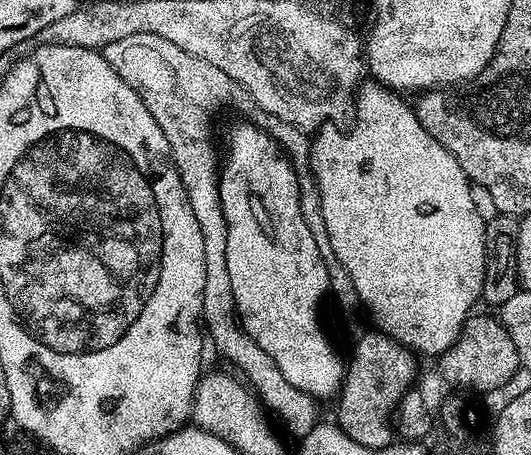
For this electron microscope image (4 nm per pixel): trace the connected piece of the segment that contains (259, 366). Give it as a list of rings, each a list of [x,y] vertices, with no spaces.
[[[130,34],[126,38],[118,38],[118,42],[110,42],[102,49],[102,55],[106,58],[106,62],[110,62],[110,66],[114,66],[118,78],[122,78],[122,82],[126,82],[134,91],[140,93],[142,102],[146,102],[146,110],[150,110],[150,114],[154,114],[154,122],[162,126],[166,134],[166,142],[172,151],[172,163],[179,170],[182,188],[186,190],[190,198],[190,210],[194,210],[194,218],[198,218],[198,226],[202,229],[202,250],[206,254],[206,290],[202,294],[202,324],[206,329],[206,336],[211,347],[213,344],[234,367],[244,371],[243,379],[254,389],[263,407],[270,410],[271,415],[277,421],[280,419],[284,423],[284,428],[290,435],[301,438],[310,434],[310,430],[313,430],[318,423],[317,401],[302,390],[290,386],[282,370],[274,366],[274,358],[270,358],[270,354],[266,354],[266,350],[262,350],[262,346],[258,346],[254,338],[246,334],[236,314],[234,290],[230,290],[230,270],[226,270],[226,234],[228,231],[220,205],[218,152],[216,156],[215,150],[212,149],[212,115],[223,104],[228,104],[235,98],[238,85],[232,81],[230,74],[218,70],[218,66],[210,66],[210,62],[186,54],[186,50],[174,46],[174,42],[166,42],[166,38],[158,38],[158,34]]]

